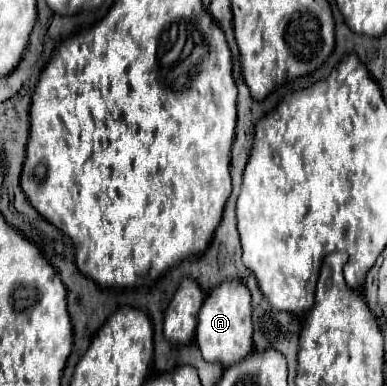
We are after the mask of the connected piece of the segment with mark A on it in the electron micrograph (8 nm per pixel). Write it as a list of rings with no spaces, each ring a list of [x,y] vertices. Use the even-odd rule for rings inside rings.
[[[227,280],[215,286],[205,298],[195,332],[197,346],[207,362],[231,366],[243,360],[253,350],[253,324],[251,324],[251,294],[241,280]]]

